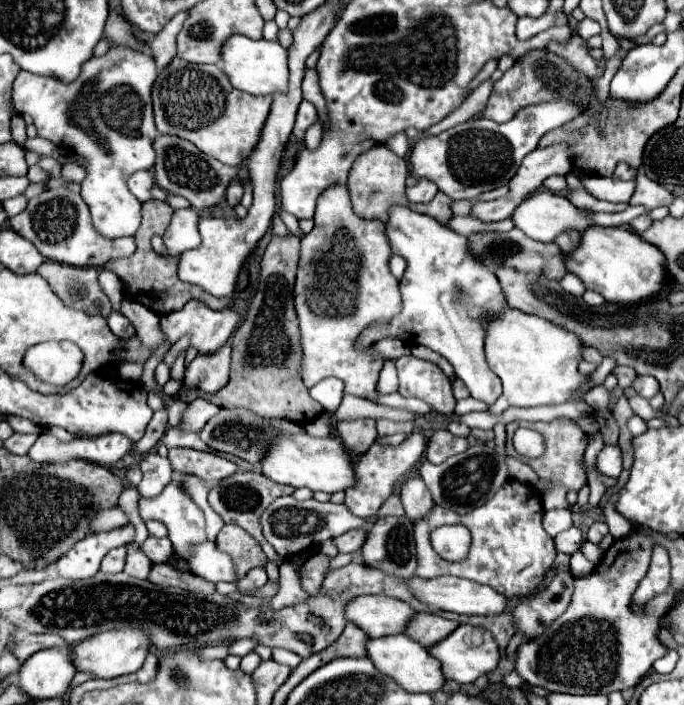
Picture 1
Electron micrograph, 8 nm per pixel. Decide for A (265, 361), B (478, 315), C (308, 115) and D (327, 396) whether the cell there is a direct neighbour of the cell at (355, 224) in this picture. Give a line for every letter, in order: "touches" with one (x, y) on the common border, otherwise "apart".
A: touches (297, 318)
B: touches (380, 321)
C: apart
D: touches (330, 376)

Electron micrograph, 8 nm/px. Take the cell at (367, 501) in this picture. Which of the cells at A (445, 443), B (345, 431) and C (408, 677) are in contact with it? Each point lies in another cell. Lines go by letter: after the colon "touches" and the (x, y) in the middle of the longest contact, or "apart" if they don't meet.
A: touches (425, 448)
B: touches (365, 450)
C: apart

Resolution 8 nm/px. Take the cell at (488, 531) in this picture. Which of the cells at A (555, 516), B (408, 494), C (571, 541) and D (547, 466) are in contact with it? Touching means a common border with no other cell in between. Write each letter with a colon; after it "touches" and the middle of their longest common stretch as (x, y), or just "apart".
A: touches (544, 528)
B: touches (425, 516)
C: touches (554, 545)
D: touches (541, 501)

